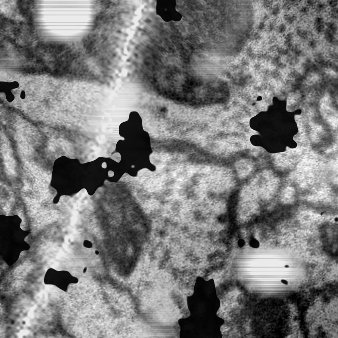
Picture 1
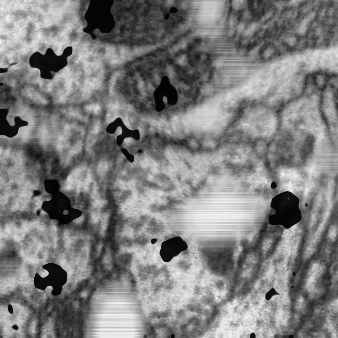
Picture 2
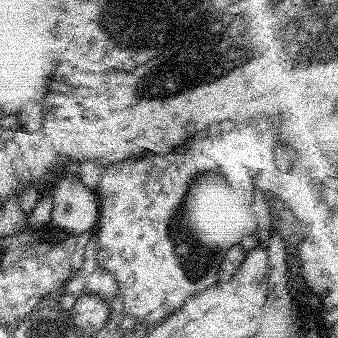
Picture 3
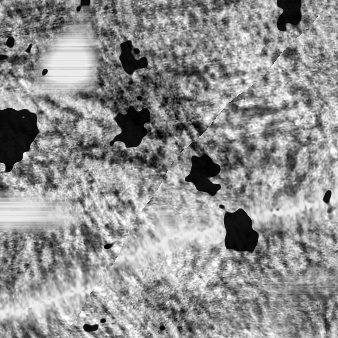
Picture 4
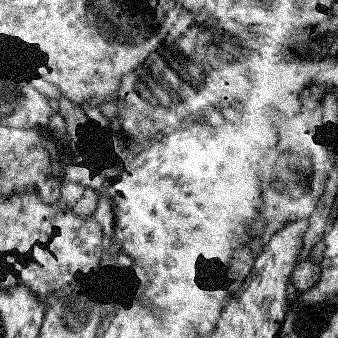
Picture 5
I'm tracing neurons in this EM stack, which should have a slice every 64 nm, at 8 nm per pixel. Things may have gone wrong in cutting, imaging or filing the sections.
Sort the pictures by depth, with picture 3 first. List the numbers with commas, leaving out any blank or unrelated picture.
3, 1, 4, 2, 5

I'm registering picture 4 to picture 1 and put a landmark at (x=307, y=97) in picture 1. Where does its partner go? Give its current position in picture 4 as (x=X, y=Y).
(x=310, y=88)

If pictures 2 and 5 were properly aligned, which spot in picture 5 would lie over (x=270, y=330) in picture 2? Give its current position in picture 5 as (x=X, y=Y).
(x=267, y=326)

